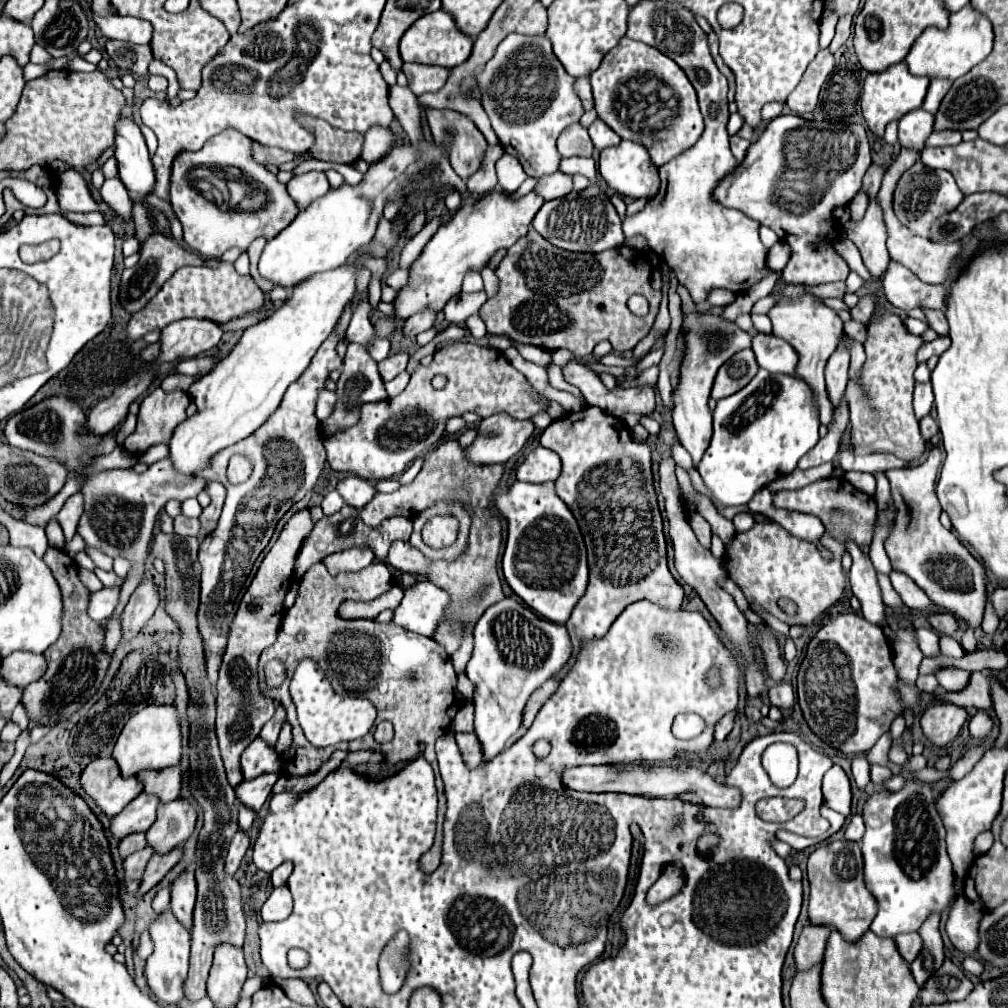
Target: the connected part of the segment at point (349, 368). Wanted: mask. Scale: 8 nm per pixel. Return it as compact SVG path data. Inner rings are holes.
M348 343L346 351L346 359L344 359L344 365L342 365L342 377L338 379L336 383L336 395L338 395L338 403L334 407L334 413L330 415L330 419L326 419L322 423L320 429L324 439L332 437L336 431L342 431L346 427L350 427L358 415L360 415L360 405L362 403L370 403L370 401L382 401L382 399L388 399L388 393L384 389L384 383L382 383L382 377L378 375L378 367L376 367L376 361L370 357L370 353L366 351L364 345L358 345L358 343Z

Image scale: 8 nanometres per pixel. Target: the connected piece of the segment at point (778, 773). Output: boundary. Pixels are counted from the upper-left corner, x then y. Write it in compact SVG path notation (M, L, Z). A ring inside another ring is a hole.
M774 743L762 755L762 765L778 787L790 787L798 773L798 751L790 743Z

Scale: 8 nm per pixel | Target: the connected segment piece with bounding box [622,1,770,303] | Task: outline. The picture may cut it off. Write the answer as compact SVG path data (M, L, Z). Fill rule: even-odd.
M640 1L630 9L626 37L656 47L674 59L682 71L686 71L686 77L698 93L698 105L704 115L706 129L694 147L660 167L660 179L664 179L660 199L656 197L656 201L650 201L640 213L626 217L622 223L624 235L644 235L650 249L674 267L678 281L686 285L694 303L704 301L712 289L720 287L742 293L742 289L746 291L754 283L762 281L770 269L766 265L768 249L762 245L758 235L760 223L742 215L742 211L726 209L712 199L712 189L738 163L730 153L726 131L730 115L726 101L726 77L712 61L706 33L694 21L694 15L678 3Z

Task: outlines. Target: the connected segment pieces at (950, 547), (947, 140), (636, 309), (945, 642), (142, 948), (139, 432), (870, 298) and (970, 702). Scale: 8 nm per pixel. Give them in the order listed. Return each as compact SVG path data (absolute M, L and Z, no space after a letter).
M934 447L922 465L886 471L892 497L894 501L900 501L898 505L902 507L898 509L894 529L886 539L886 553L892 565L906 573L936 605L954 613L974 631L982 623L986 603L986 569L968 553L960 539L940 523L942 507L936 497L940 465L942 451L940 447Z
M934 131L926 141L928 147L942 147L942 145L958 145L962 141L960 131Z
M634 295L630 301L628 301L628 309L636 315L644 315L646 309L648 309L648 301L642 297L642 295Z
M946 635L940 637L940 651L946 657L954 657L954 659L964 657L964 649L960 647L960 643L956 639L952 639L952 637L946 637Z
M145 931L140 936L140 944L137 948L137 954L143 960L146 960L153 952L153 943L149 932Z
M156 389L150 393L140 405L138 425L126 439L126 451L140 455L152 445L168 443L174 427L186 419L188 405L190 397L182 391L164 393L162 389Z
M874 293L860 297L858 305L850 311L852 313L852 319L854 321L860 321L860 323L868 323L868 319L872 317L872 313L876 309L876 301L878 301L878 297Z
M972 671L970 685L966 685L966 689L962 689L958 693L940 693L940 695L936 695L936 699L960 705L964 709L992 709L990 687L988 687L988 679L986 679L984 671Z

